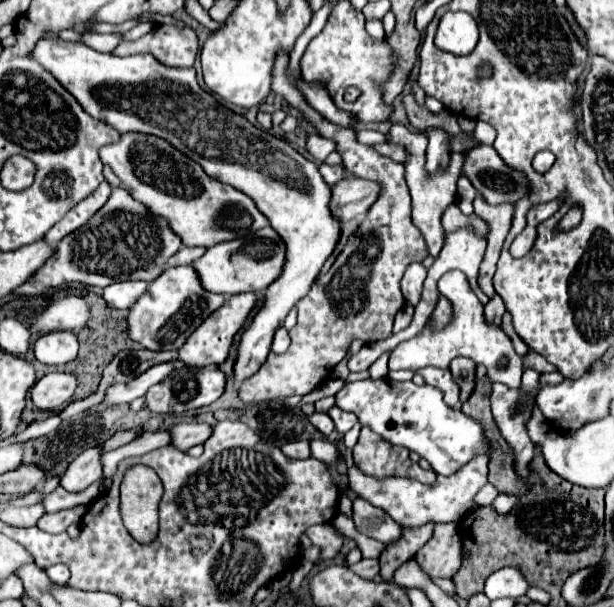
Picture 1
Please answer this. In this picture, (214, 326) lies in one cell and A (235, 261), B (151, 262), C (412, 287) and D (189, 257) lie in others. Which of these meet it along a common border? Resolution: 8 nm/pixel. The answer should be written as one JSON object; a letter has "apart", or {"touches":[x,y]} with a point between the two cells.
{"A":{"touches":[241,293]},"B":"apart","C":"apart","D":"apart"}

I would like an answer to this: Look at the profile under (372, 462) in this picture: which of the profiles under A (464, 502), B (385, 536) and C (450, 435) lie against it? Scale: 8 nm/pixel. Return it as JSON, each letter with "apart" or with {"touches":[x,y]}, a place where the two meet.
{"A":{"touches":[395,475]},"B":"apart","C":{"touches":[384,439]}}

